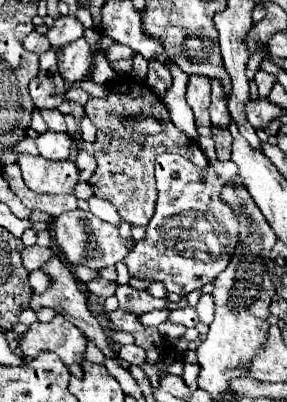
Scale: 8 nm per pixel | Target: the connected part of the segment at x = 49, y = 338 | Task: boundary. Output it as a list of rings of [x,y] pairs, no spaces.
[[[54,316],[48,324],[34,322],[20,340],[20,350],[28,360],[38,356],[38,352],[54,352],[74,376],[82,376],[86,338],[62,316]]]

